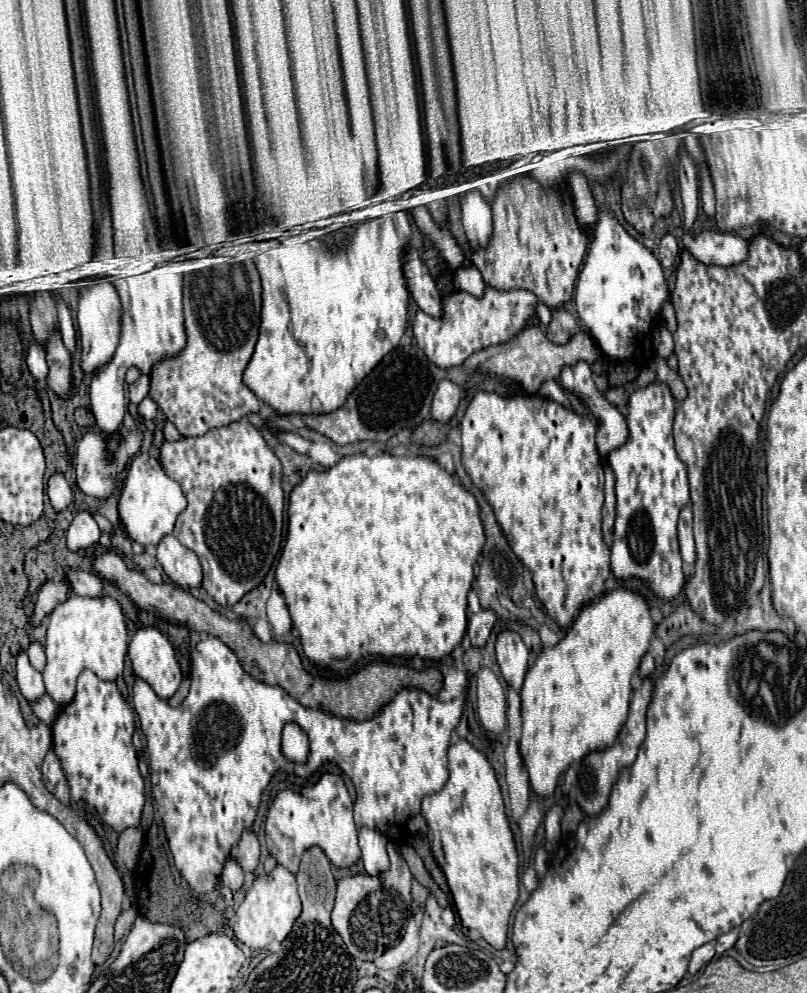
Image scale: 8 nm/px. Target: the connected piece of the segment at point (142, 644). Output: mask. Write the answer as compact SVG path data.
M152 626L140 628L130 640L128 658L132 662L134 674L138 678L142 678L144 682L148 682L160 700L168 700L174 696L174 692L178 690L178 686L182 682L182 670L178 666L178 660L176 660L176 654L174 654L170 640L160 630L152 628Z

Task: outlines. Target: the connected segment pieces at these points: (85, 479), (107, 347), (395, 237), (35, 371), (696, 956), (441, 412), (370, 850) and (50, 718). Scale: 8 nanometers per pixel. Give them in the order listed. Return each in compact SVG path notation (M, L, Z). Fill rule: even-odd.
M132 432L126 440L120 442L118 452L108 460L108 452L106 452L106 440L102 434L84 434L84 438L78 442L76 448L76 478L78 478L78 488L86 494L86 496L94 496L94 498L108 498L112 494L112 486L114 486L114 478L116 474L128 464L128 460L134 456L134 452L140 446L140 432Z
M100 280L94 286L88 286L80 292L78 328L80 328L80 342L82 342L82 370L84 372L92 372L100 368L114 356L120 342L120 316L122 316L122 304L112 282Z
M413 209L400 210L406 212L386 214L386 216L372 218L376 220L364 220L364 222L356 222L356 224L334 222L330 226L303 230L298 236L292 236L281 241L273 239L226 246L211 254L219 257L219 262L215 266L226 264L226 262L230 262L230 258L238 258L238 256L240 258L250 258L258 270L261 284L266 284L266 287L262 291L263 305L260 316L262 322L260 322L258 342L256 342L256 350L254 350L254 354L252 354L252 358L250 358L250 362L248 362L248 366L244 370L244 378L242 380L264 404L268 404L272 408L272 412L276 416L288 416L288 414L326 414L326 412L338 410L346 402L346 396L350 396L350 392L374 370L374 366L390 350L394 350L398 346L398 342L400 342L400 338L402 338L402 334L406 330L406 320L408 320L408 288L406 288L406 278L404 278L404 272L402 272L402 254L404 254L404 248L410 244L412 218L410 218L408 212L412 215Z
M32 344L28 348L26 364L36 380L44 380L48 376L48 362L46 362L46 350L40 344Z
M710 942L710 944L706 944L706 946L696 948L696 950L692 952L688 972L690 972L690 974L696 974L700 968L704 968L704 966L714 958L714 954L716 954L716 952L714 952L714 942Z
M442 380L432 400L432 418L438 422L450 422L450 418L458 410L458 404L460 404L460 388L450 380Z
M360 828L360 848L362 848L362 860L364 868L370 876L380 876L390 868L388 852L386 852L386 838L380 832L374 832L370 828Z
M44 694L44 696L40 696L38 700L34 700L34 702L30 702L30 708L32 708L32 712L44 722L44 724L48 724L48 726L52 726L54 724L54 720L56 720L56 716L58 716L58 704L48 696L48 694Z

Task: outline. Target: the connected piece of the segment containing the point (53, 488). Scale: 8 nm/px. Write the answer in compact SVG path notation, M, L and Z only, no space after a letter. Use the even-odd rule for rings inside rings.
M54 472L48 478L48 498L50 498L50 504L54 506L56 512L64 510L72 502L72 488L66 482L62 472Z

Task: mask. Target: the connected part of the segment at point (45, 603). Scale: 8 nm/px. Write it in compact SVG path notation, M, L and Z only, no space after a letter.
M60 580L60 582L46 582L42 588L40 588L40 594L38 594L38 600L36 600L36 606L34 606L34 614L32 614L32 624L40 624L58 604L62 604L66 598L68 598L68 582L66 580Z

